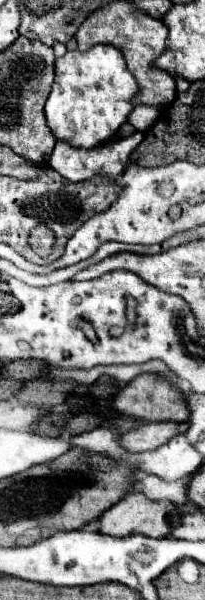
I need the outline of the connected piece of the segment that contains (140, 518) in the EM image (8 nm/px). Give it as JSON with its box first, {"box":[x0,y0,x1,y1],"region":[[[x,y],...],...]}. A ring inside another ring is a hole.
{"box":[99,492,181,538],"region":[[[129,492],[115,506],[111,506],[107,512],[99,516],[99,532],[115,536],[115,538],[131,536],[131,534],[143,534],[149,538],[165,538],[179,522],[181,522],[181,516],[171,502],[151,502],[143,494]]]}

